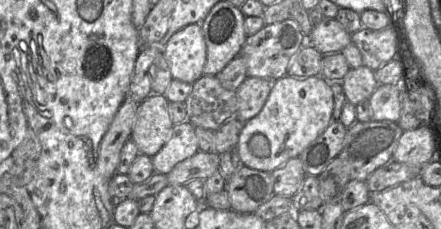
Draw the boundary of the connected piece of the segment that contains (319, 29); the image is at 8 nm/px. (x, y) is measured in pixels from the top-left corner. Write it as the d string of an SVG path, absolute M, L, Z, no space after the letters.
M324 17L313 27L308 43L315 46L322 54L341 52L352 43L352 34L336 18Z

